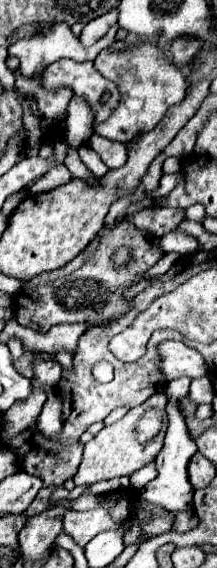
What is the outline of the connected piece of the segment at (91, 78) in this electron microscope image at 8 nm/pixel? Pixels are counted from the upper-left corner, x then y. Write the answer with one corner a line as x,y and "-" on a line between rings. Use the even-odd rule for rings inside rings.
59,60
57,64
51,64
43,72
45,86
49,90
55,90
59,86
71,86
75,94
85,96
93,110
97,112
97,120
107,120
109,112
113,110
113,104
117,104
117,86
101,76
93,62
75,62
75,60
-
109,94
109,100
103,102
101,96

